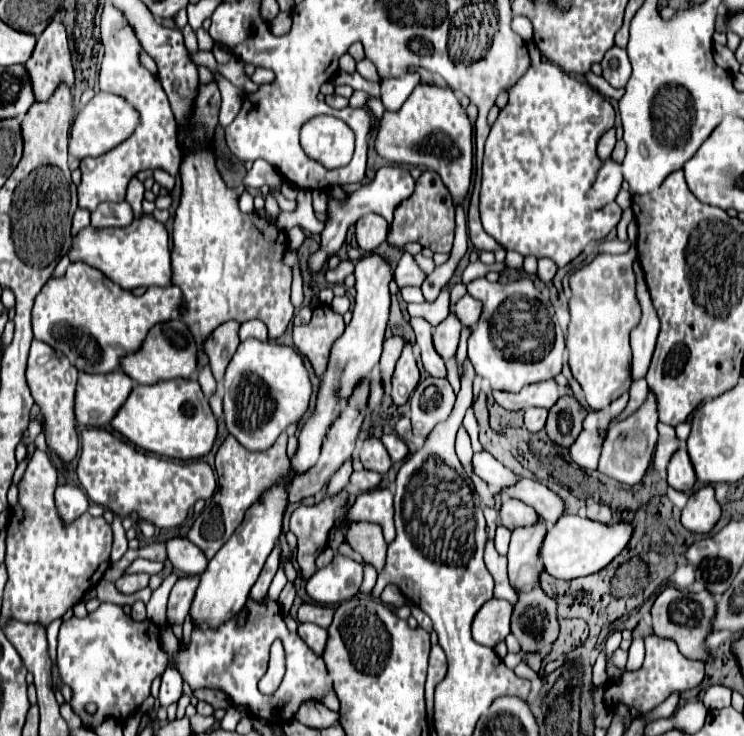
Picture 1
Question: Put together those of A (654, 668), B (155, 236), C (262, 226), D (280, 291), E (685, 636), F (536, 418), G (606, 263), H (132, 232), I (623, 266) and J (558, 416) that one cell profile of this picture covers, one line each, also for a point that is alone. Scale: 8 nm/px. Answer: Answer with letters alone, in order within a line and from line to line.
A
B H
C D
E
F
G I
J

